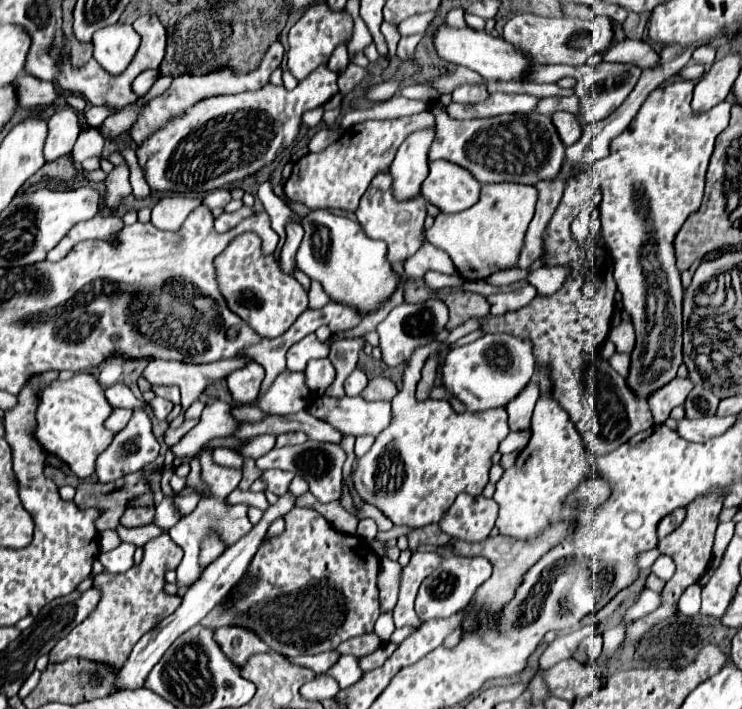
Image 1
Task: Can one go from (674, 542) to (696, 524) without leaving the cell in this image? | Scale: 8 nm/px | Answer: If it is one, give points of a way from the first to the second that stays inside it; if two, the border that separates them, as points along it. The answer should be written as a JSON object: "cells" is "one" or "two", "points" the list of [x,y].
{"cells":"one","points":[[684,532]]}

